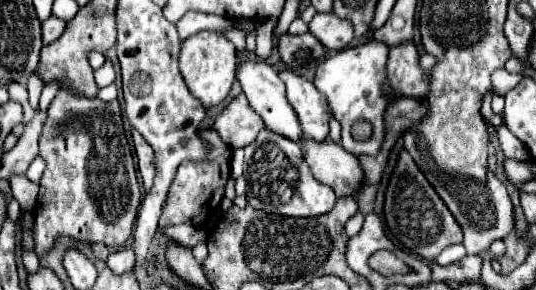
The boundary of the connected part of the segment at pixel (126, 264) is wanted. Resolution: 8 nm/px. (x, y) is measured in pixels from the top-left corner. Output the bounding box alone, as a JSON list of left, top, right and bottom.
[108,246,135,274]

